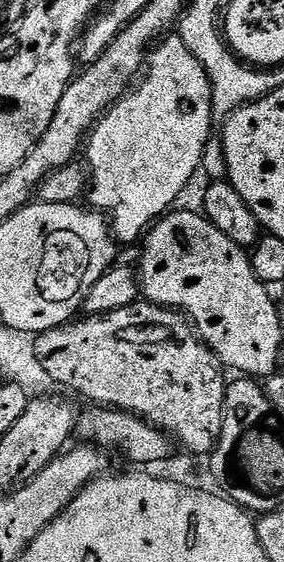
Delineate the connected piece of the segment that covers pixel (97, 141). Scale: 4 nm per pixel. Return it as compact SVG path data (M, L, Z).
M169 34L157 41L147 57L147 67L139 83L130 88L120 100L116 100L94 124L83 148L83 156L89 159L87 172L91 177L87 189L88 203L107 217L114 237L122 245L133 244L137 239L138 243L150 227L176 205L173 203L192 182L193 175L202 171L205 147L214 135L210 69L204 68L206 65L195 58L192 47L188 43L185 45L184 38L177 35Z

